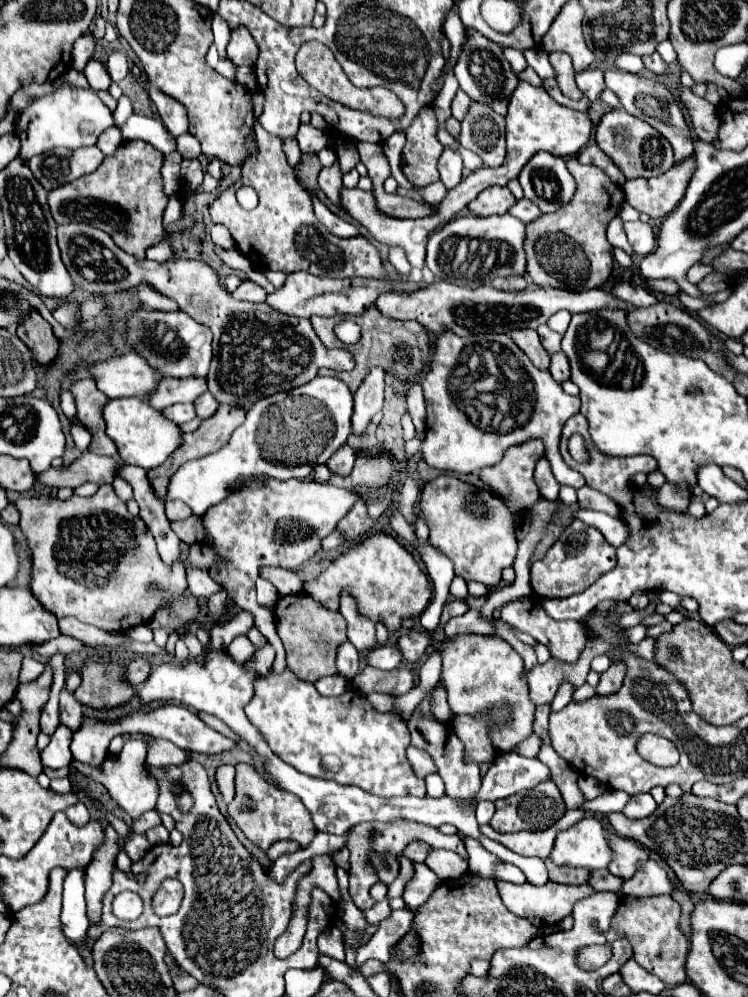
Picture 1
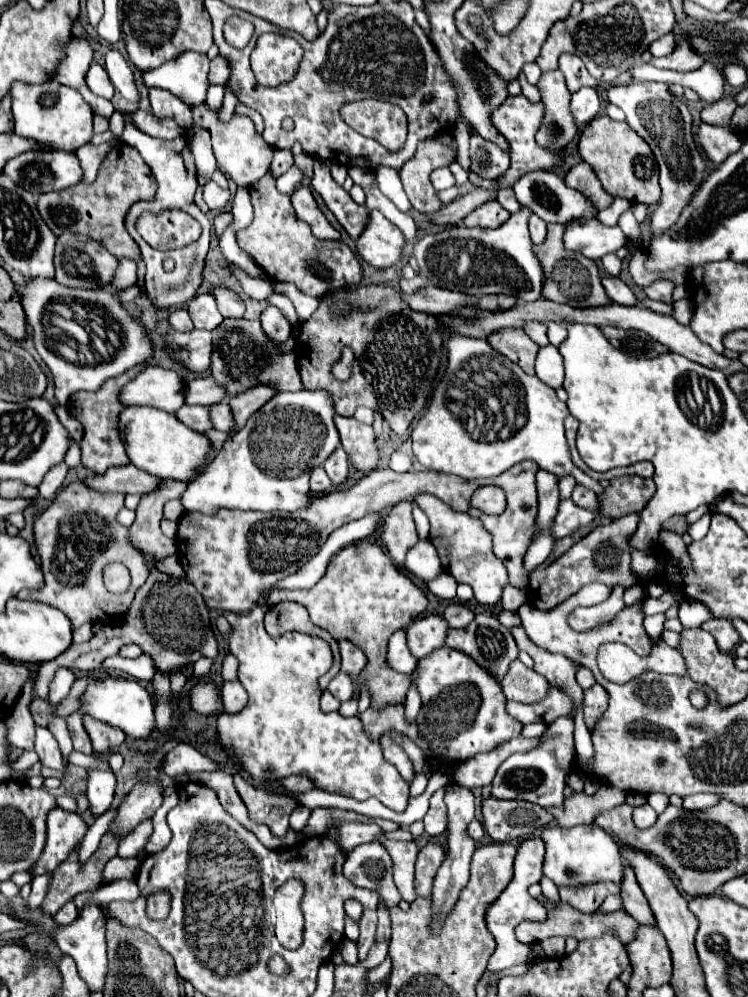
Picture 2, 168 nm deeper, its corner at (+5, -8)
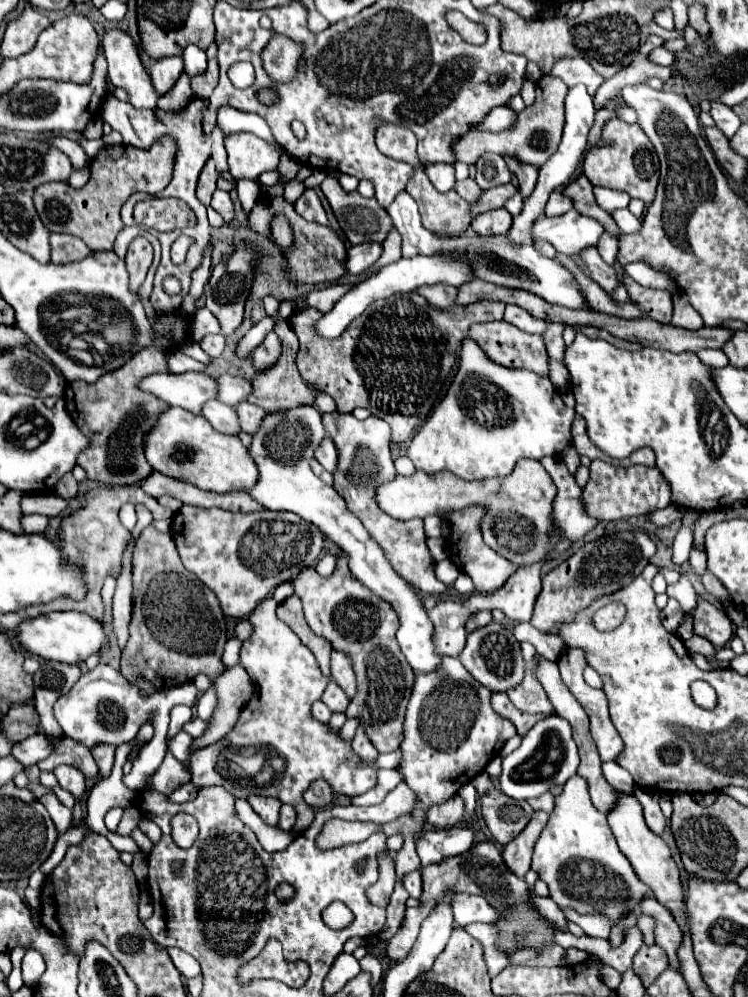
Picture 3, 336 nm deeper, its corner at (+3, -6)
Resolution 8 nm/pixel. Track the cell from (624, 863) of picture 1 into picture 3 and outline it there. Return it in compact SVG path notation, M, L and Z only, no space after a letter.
M646 897L646 901L642 901L640 911L656 917L656 929L654 929L656 931L656 945L660 945L668 953L670 967L678 971L680 969L678 947L682 943L682 931L680 931L680 925L674 921L674 915L670 913L670 909L660 905L652 897Z

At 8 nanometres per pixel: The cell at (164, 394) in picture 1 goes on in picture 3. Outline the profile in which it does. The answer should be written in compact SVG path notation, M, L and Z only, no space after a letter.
M232 375L218 377L218 399L226 401L226 405L238 405L240 401L246 401L250 393L252 383L248 379Z

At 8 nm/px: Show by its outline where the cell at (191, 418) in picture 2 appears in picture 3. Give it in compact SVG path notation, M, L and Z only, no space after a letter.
M214 399L214 401L208 401L202 409L202 415L214 425L214 429L222 431L222 433L228 433L228 435L238 435L242 433L240 429L240 419L236 415L236 409Z

